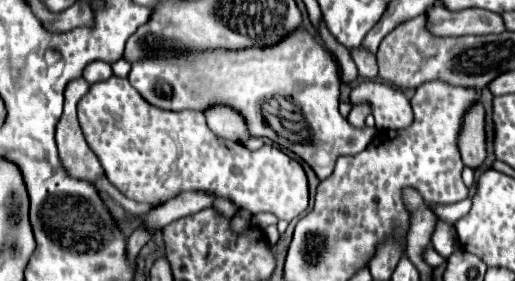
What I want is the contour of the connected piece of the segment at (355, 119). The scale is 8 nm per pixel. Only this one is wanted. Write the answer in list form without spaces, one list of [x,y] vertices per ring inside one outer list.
[[[356,104],[356,106],[352,106],[352,112],[350,112],[350,116],[348,116],[348,122],[354,124],[354,126],[358,126],[358,128],[362,128],[362,126],[364,126],[364,120],[366,120],[366,116],[368,116],[370,112],[372,112],[372,110],[368,108],[368,104]]]

